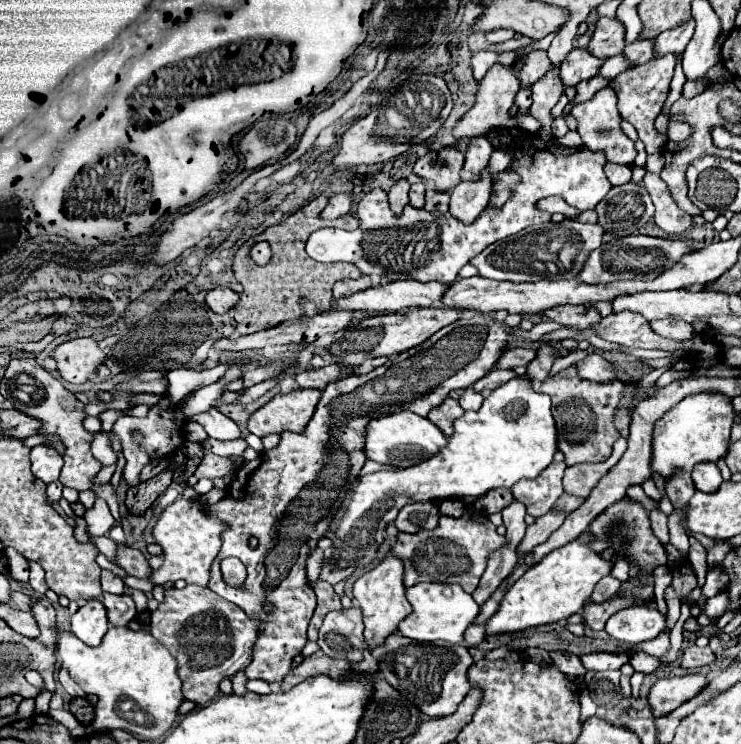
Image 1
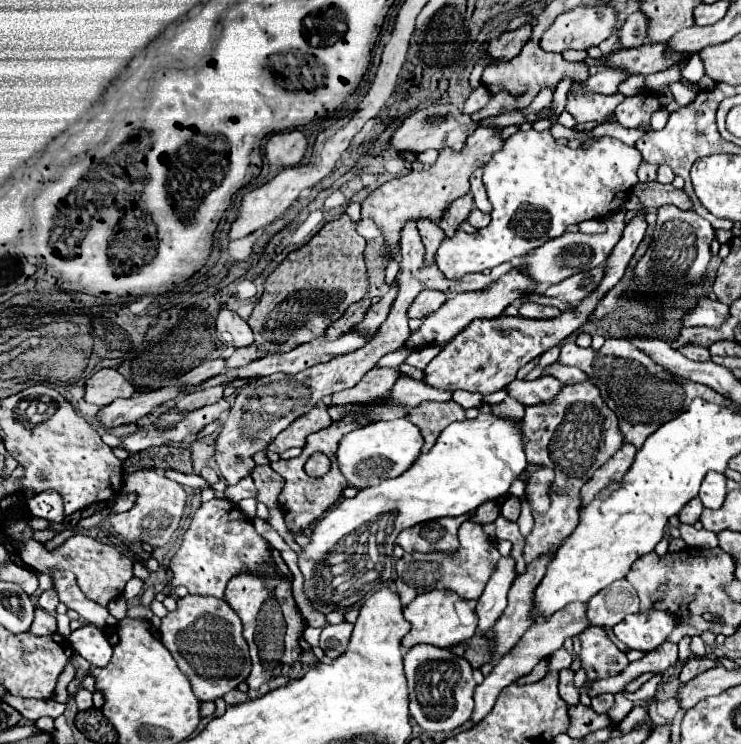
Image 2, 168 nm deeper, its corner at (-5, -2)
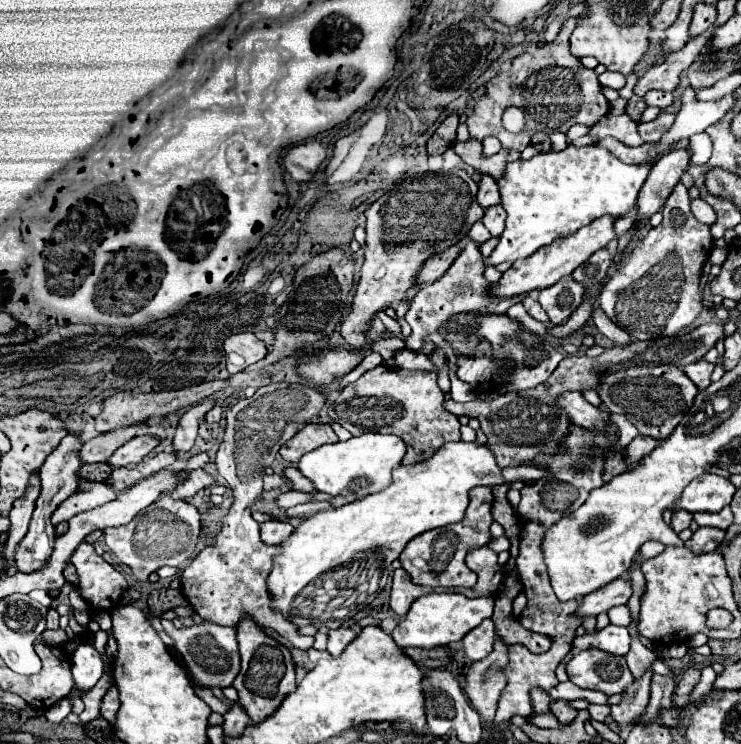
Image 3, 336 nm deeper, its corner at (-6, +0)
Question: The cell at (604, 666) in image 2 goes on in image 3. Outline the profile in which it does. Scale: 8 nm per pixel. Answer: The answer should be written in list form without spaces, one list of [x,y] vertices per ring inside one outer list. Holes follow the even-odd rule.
[[[585,649],[581,653],[577,653],[569,663],[567,663],[567,675],[569,679],[583,687],[583,689],[597,689],[597,691],[603,691],[607,695],[613,695],[613,693],[621,693],[625,691],[635,679],[627,667],[627,661],[623,655],[613,655],[613,653],[607,653],[603,649]]]

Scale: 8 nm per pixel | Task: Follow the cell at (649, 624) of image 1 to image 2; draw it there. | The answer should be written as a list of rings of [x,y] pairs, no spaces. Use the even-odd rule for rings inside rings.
[[[664,611],[632,613],[612,629],[614,635],[630,649],[652,651],[666,641],[674,629],[674,619],[670,619]]]

